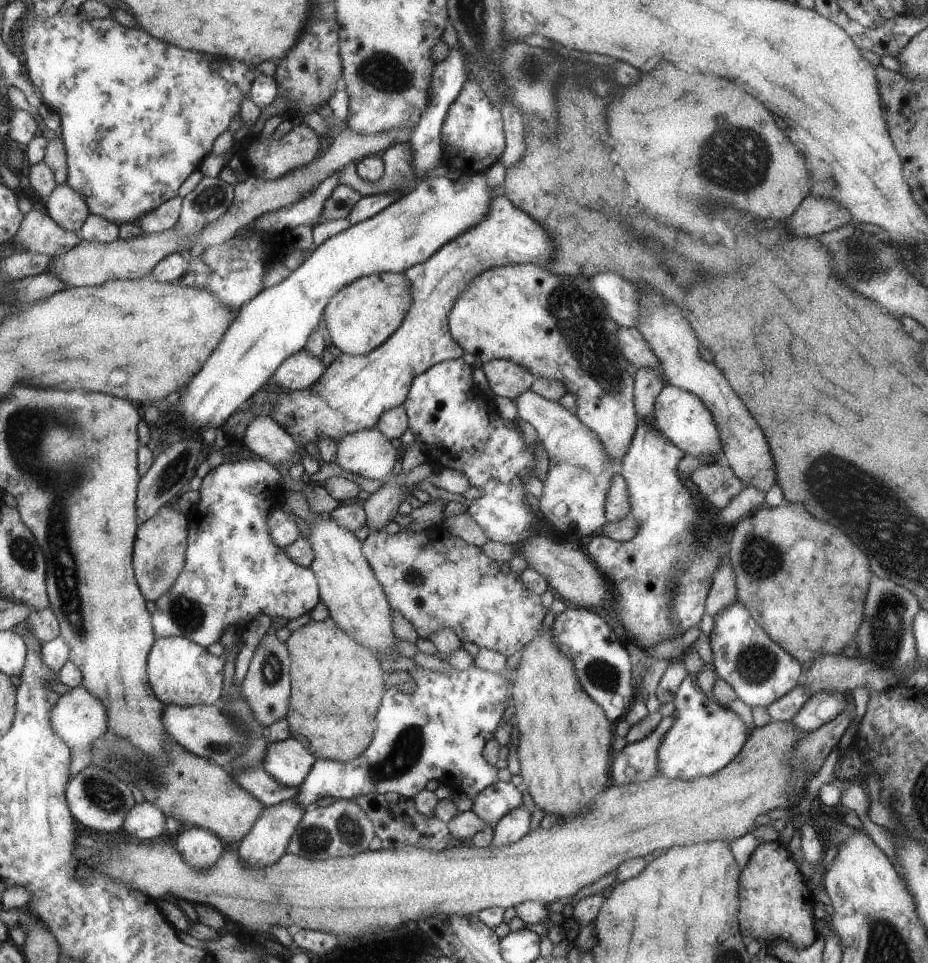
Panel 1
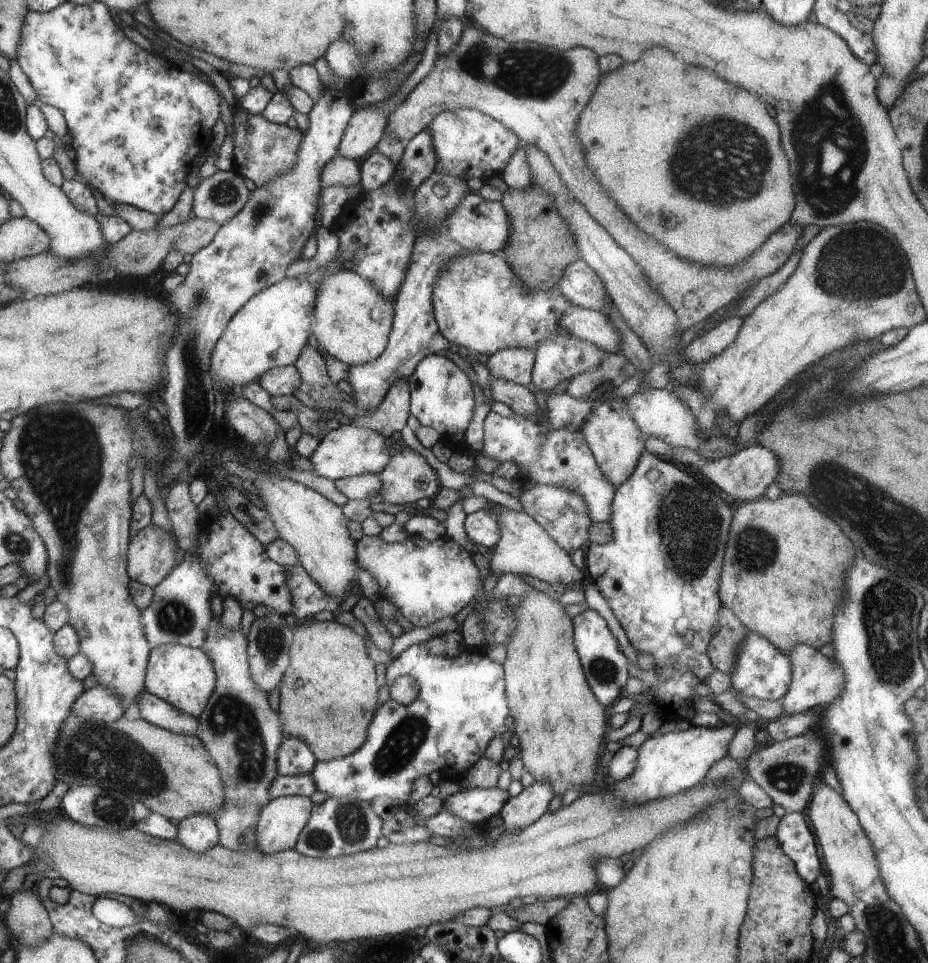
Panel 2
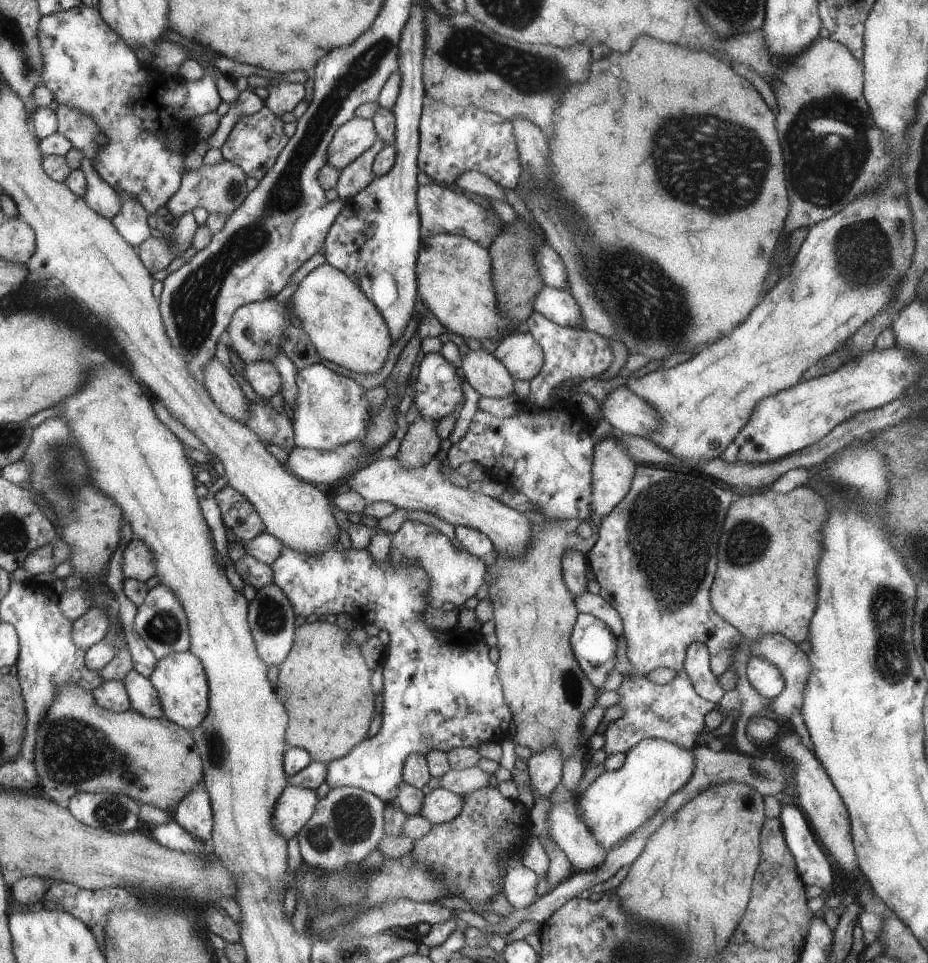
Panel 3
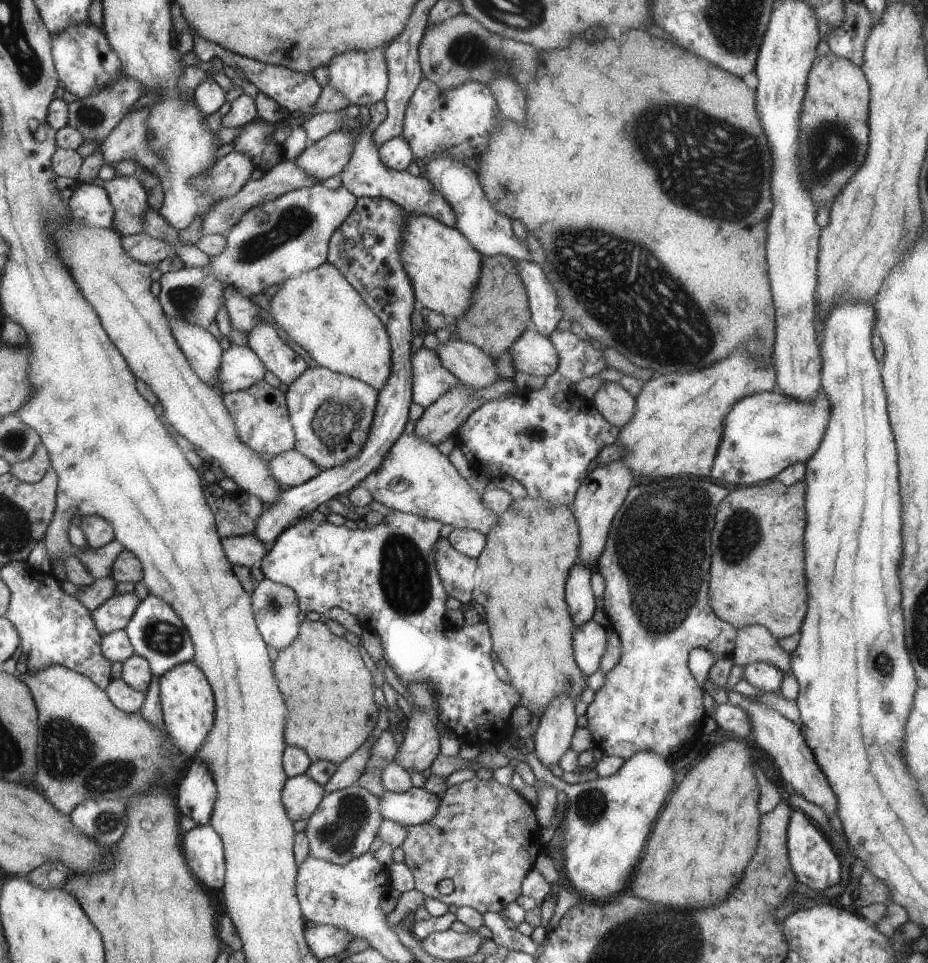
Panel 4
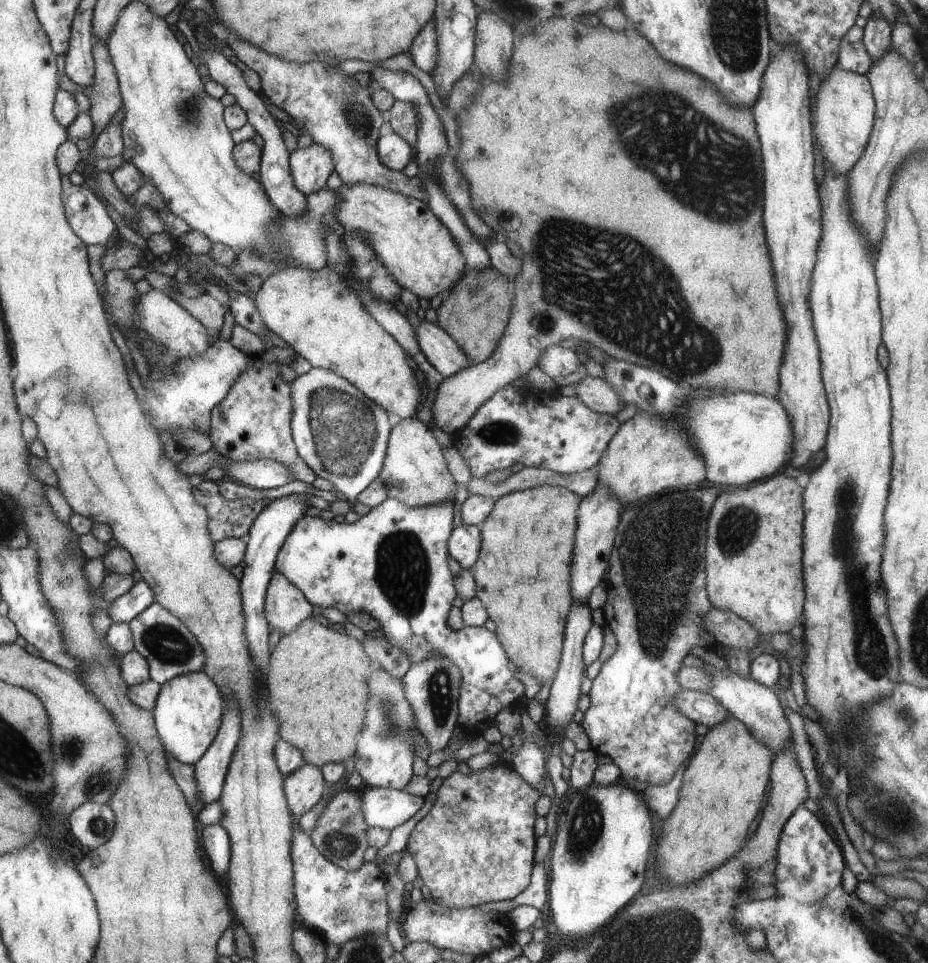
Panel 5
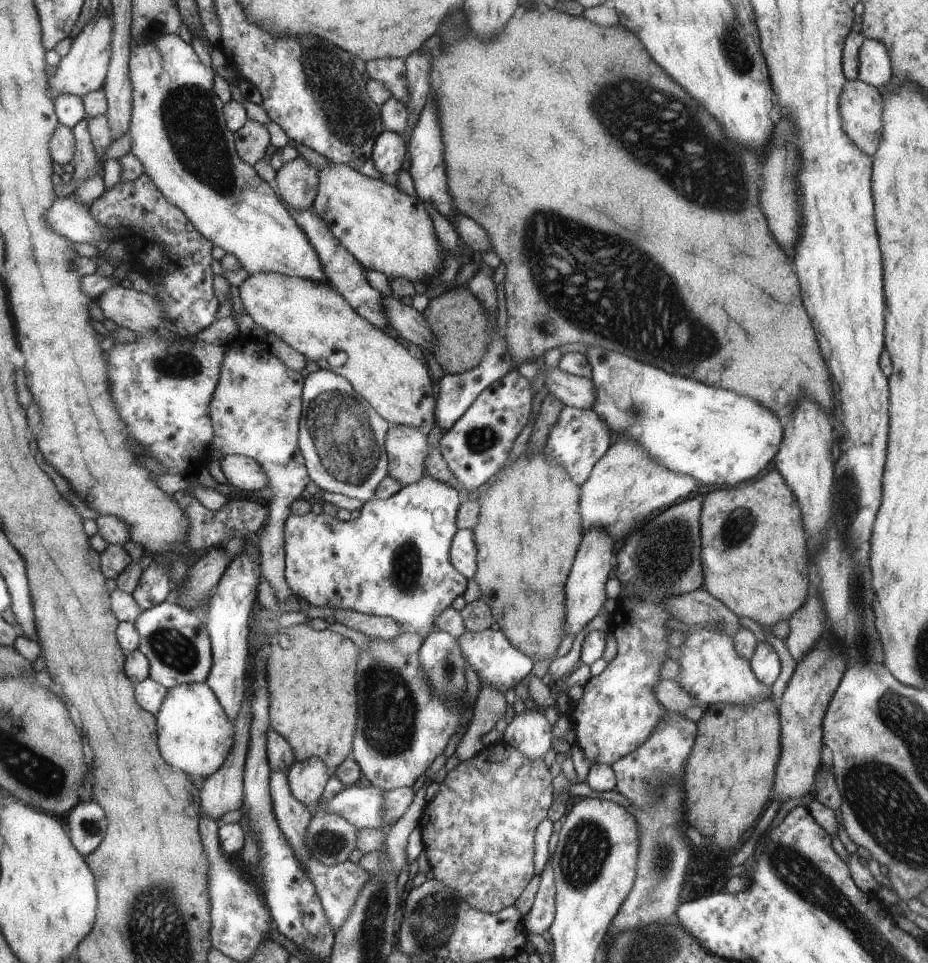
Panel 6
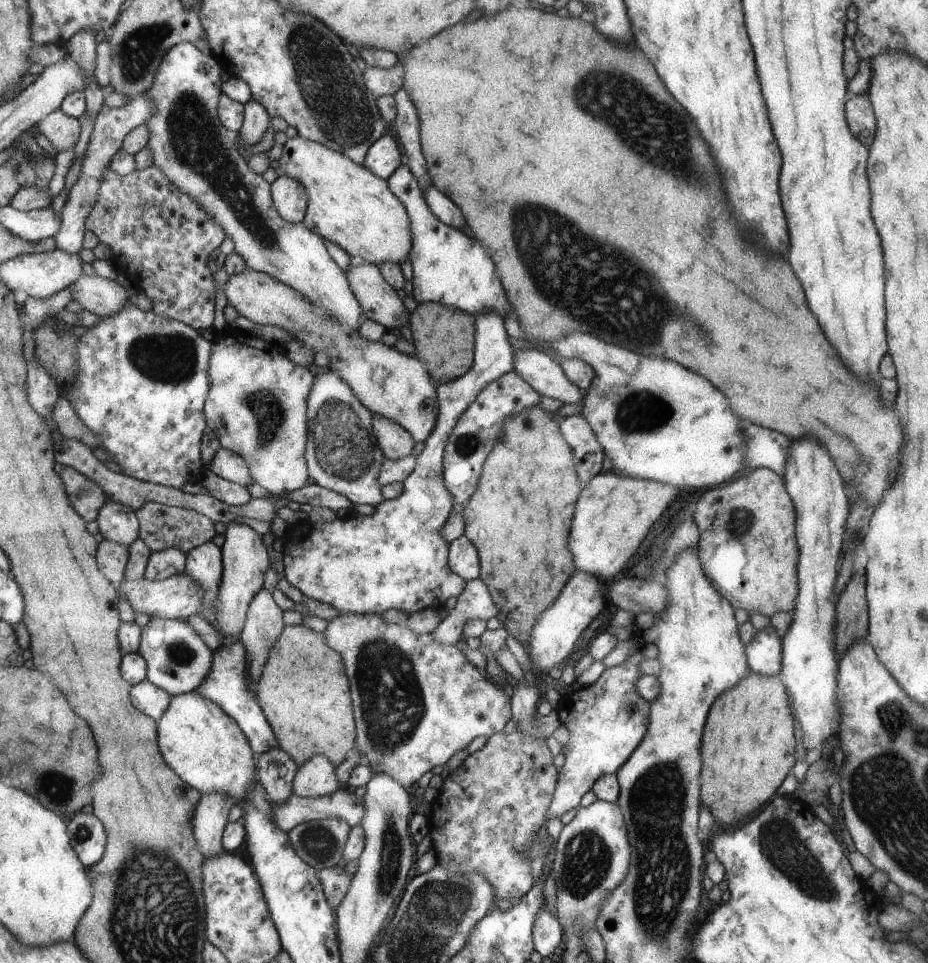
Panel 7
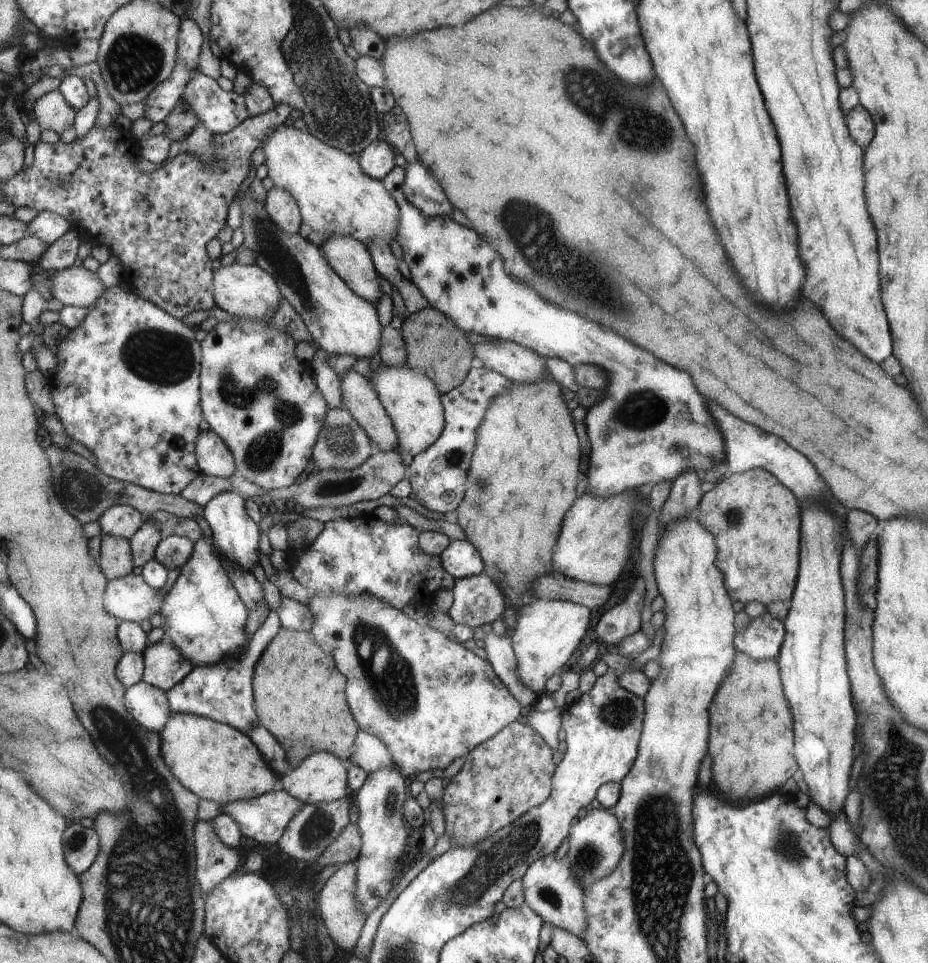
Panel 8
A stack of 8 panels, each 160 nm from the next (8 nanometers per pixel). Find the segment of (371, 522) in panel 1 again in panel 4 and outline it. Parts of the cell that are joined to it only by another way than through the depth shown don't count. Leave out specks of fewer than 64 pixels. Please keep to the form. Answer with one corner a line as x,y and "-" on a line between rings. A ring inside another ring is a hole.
459,384
425,408
413,434
436,446
444,442
484,402
470,396
471,388

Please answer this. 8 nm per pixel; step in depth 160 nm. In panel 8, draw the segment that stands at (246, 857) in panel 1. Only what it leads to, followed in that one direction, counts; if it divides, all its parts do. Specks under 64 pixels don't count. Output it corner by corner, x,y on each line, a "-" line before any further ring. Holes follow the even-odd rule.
320,751
311,754
302,764
294,767
290,774
282,775
279,784
290,796
303,803
340,800
346,798
350,777
349,764
350,762
339,759
336,755

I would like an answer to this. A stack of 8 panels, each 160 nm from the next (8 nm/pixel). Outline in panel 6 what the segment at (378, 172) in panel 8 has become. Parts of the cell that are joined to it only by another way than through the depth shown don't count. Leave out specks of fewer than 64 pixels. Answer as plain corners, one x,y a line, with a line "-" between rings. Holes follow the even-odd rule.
384,131
375,141
372,160
384,176
393,177
394,172
400,172
406,160
406,142
398,134

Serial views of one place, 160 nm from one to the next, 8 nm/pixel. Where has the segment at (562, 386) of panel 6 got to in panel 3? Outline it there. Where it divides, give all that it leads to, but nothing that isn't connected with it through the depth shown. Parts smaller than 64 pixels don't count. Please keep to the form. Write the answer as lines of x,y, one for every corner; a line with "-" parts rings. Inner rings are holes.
621,382
604,399
601,409
602,416
620,434
648,439
661,425
658,411

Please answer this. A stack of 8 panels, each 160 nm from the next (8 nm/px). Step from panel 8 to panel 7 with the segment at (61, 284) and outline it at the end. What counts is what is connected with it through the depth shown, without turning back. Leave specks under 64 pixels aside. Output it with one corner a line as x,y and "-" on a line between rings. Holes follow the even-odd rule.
82,273
70,286
73,300
82,304
84,309
102,317
119,313
129,300
126,288
113,280

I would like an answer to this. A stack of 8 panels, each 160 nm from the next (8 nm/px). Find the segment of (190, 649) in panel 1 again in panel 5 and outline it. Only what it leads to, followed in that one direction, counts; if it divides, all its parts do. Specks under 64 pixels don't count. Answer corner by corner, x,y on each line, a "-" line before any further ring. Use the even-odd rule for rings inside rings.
204,671
171,678
161,686
152,714
160,738
174,758
184,764
194,764
213,744
219,734
226,704
216,682

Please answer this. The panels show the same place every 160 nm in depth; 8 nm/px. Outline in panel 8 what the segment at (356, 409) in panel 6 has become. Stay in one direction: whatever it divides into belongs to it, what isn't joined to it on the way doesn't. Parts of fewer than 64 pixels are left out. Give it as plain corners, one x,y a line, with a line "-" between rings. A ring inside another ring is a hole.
342,405
340,408
328,409
327,420
324,422
319,441
316,442
312,459
317,470
328,470
328,468
355,470
358,466
364,465
364,462
367,462
368,458
372,457
374,451
375,447
370,436
356,422
348,408
344,408

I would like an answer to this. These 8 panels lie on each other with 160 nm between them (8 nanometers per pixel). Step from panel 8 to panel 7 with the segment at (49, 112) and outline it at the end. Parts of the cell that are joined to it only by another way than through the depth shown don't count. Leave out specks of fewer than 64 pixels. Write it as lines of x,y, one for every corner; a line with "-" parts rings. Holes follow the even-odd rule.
60,109
51,112
37,126
57,154
72,149
80,136
80,121
65,115

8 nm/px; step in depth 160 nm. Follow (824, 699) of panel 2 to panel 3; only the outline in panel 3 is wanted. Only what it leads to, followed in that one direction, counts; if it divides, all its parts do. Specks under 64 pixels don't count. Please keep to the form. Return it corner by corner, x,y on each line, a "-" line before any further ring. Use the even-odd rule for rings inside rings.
781,634
762,635
762,638
759,638
757,641
748,642
751,644
751,657
760,655
761,657
767,658
770,662
775,663
782,671
783,678
786,680
786,688
778,697
773,698
765,708
770,710
770,712
774,712
776,716
790,721
790,718
792,718
794,714
798,714
798,712
801,713
801,708
803,707
807,680
813,669
808,655
800,649
799,644
796,644

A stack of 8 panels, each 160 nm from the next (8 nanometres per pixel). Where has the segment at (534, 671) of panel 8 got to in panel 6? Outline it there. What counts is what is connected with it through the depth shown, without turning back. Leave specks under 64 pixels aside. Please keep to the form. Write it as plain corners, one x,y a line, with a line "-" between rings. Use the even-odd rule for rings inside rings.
588,529
583,531
582,544
576,554
574,566
572,566
572,576
568,577
566,584
566,607
567,607
567,632
576,634
602,610
602,604
606,602
604,594
604,584
608,580
610,570
616,566
616,556
614,556
614,539
605,531
598,529

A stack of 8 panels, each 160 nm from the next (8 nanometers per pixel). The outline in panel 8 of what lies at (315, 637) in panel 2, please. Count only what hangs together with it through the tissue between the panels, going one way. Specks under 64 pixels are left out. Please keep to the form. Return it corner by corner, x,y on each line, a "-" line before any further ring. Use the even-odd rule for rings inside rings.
281,627
280,632
272,638
266,651
258,662
254,671
254,706
259,722
262,723
283,745
287,753
288,762
297,767
311,754
326,751
336,755
339,759
350,761
354,754
355,738
360,728
346,704
344,684
347,688
347,678
335,666
334,655
327,654
315,642
312,634
305,631
286,630

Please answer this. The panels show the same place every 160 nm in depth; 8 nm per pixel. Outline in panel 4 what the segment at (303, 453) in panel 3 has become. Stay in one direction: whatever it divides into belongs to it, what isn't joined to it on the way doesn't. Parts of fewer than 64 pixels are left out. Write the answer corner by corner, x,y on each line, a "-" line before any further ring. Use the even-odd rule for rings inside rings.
297,450
276,455
269,462
269,466
271,473
284,489
303,485
321,471
311,458

